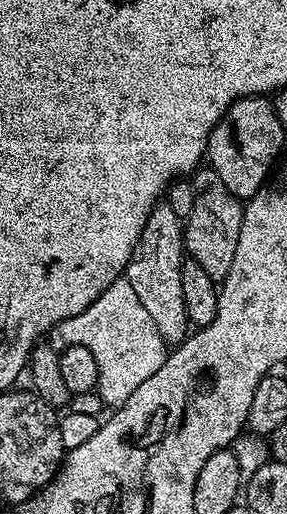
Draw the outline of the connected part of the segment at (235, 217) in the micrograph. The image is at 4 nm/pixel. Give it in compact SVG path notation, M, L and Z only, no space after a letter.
M200 169L191 176L190 184L193 187L194 205L190 211L186 222L184 223L184 250L187 258L198 261L198 265L202 265L202 269L206 269L206 277L210 277L217 285L224 282L226 273L230 273L230 265L234 261L234 249L238 249L238 233L242 229L242 217L244 216L244 209L241 200L234 197L234 193L230 193L230 189L226 189L226 185L222 185L222 177L218 177L218 173L214 173L210 169Z

